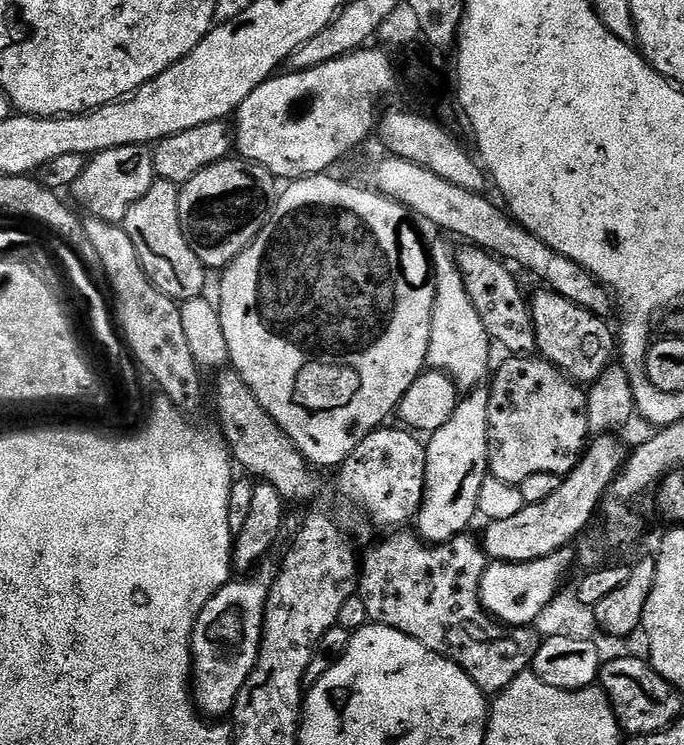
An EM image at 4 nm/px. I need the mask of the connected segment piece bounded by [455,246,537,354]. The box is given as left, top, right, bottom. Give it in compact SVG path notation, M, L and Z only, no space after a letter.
M464 246L461 252L455 253L455 260L461 280L465 284L466 294L478 312L491 343L496 346L501 344L508 354L535 353L537 349L532 311L529 301L526 296L524 300L515 278L512 277L513 269L493 253L485 252L483 248L475 246Z

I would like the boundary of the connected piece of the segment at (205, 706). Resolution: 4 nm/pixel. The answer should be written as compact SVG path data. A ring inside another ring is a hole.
M261 560L251 574L233 578L222 590L215 592L196 619L190 645L194 673L190 688L197 709L205 717L227 717L236 705L246 678L254 670L260 653L260 635L264 632L264 607L279 573L277 561Z

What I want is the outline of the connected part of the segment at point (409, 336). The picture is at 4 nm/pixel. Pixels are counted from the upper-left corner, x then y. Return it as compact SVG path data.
M321 174L318 176L307 176L305 180L298 180L287 185L288 188L279 193L278 199L275 201L274 207L267 220L264 221L264 227L260 233L252 239L252 245L246 250L242 250L242 254L238 254L235 260L223 269L220 280L220 300L218 299L218 307L220 309L220 321L222 322L222 334L226 334L226 346L228 347L228 359L231 367L242 378L242 382L246 382L246 386L250 386L250 390L254 394L254 398L258 398L258 402L266 410L266 414L270 414L270 418L274 418L274 422L281 430L287 434L289 438L296 444L296 448L304 455L305 461L309 465L320 468L332 468L343 464L344 459L354 450L354 446L358 446L358 442L362 442L362 438L366 438L371 432L376 431L385 423L384 420L388 415L395 413L400 406L400 399L406 394L406 390L410 390L410 386L420 377L421 372L425 371L427 362L427 347L430 346L431 334L431 312L435 302L435 282L433 280L433 265L430 255L429 245L424 242L424 232L421 221L413 216L409 208L404 208L396 200L387 200L380 193L371 191L363 186L355 188L352 184L343 184L340 180L335 180L332 174Z

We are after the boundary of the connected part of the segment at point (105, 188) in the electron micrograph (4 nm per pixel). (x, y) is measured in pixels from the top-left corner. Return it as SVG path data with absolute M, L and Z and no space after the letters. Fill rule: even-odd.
M118 146L96 153L85 163L77 180L71 184L70 193L88 216L106 221L107 224L123 225L126 214L146 190L150 190L153 180L157 179L152 165L152 153L147 147Z

